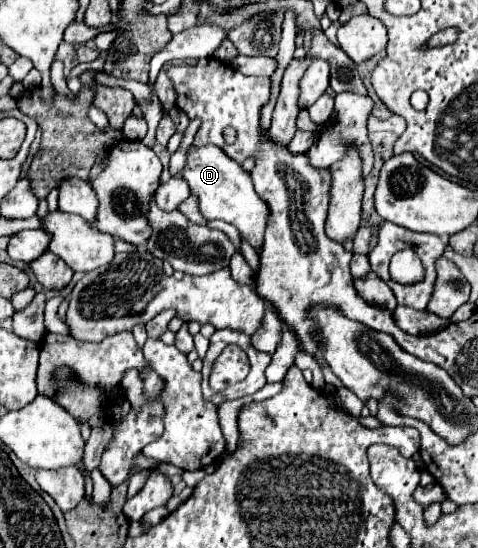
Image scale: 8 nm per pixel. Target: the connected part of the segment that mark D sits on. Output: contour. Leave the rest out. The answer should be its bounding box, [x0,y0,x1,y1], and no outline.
[181,147,269,249]

